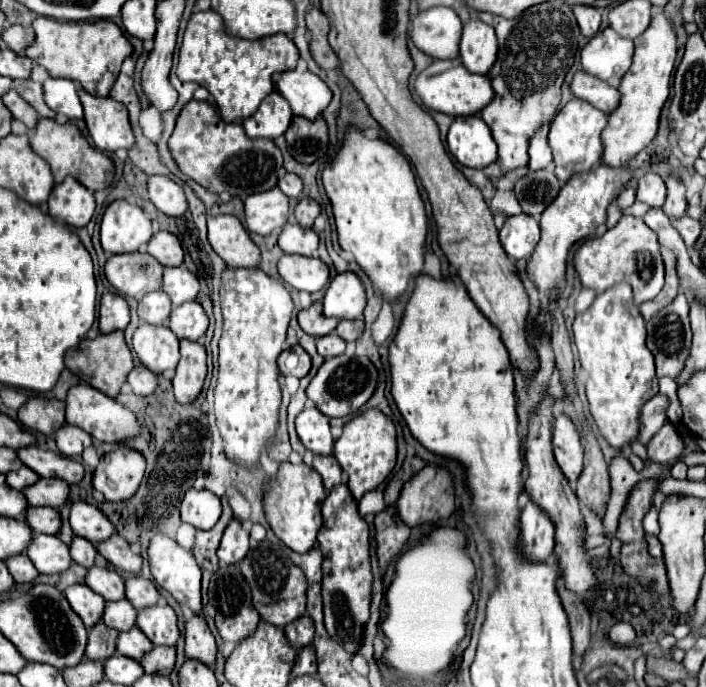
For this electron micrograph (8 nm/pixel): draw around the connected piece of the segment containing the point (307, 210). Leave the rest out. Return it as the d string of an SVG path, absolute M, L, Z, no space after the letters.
M303 196L303 198L297 202L297 206L295 206L295 220L297 220L297 224L303 226L303 228L311 228L311 226L313 226L313 220L319 216L319 212L321 212L319 204L317 204L315 200Z

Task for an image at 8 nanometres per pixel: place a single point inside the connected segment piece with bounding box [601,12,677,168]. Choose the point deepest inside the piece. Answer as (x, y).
(644, 89)

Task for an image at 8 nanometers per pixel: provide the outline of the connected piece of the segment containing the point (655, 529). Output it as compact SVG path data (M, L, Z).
M651 506L649 512L643 518L643 528L647 534L659 534L659 522L657 522L657 506Z

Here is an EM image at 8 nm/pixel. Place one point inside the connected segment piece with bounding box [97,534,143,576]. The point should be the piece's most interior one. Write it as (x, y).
(117, 551)

